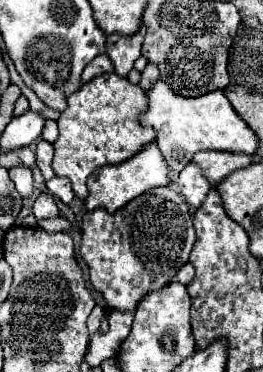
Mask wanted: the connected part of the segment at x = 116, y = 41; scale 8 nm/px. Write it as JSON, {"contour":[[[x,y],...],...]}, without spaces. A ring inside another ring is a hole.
{"contour":[[[110,34],[108,36],[108,54],[114,62],[118,76],[128,76],[134,68],[134,62],[142,54],[142,34]]]}

